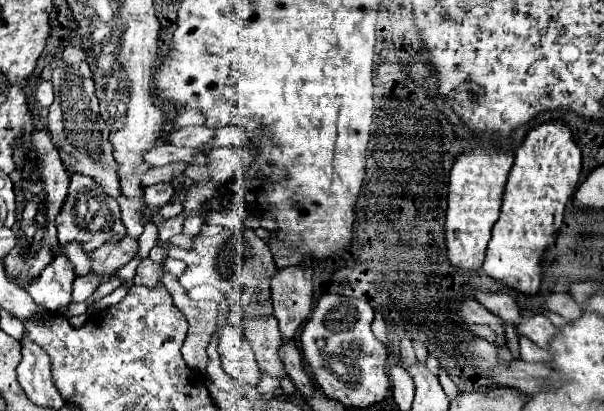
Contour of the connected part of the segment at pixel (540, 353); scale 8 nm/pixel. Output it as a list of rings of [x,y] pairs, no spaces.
[[[525,336],[519,338],[519,346],[521,346],[521,360],[525,360],[525,362],[547,362],[547,360],[551,360],[551,354],[547,350],[539,348],[537,344],[533,344]]]

